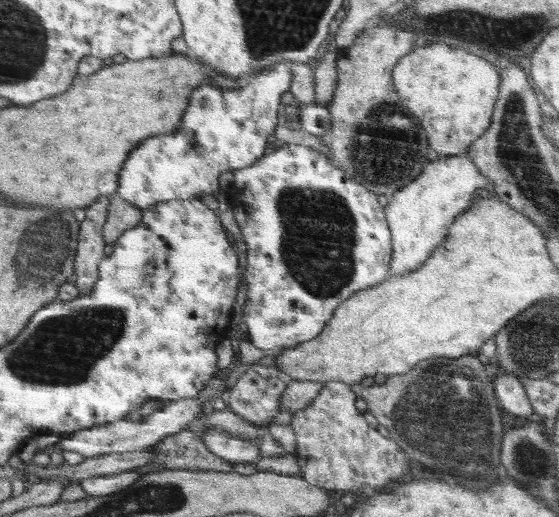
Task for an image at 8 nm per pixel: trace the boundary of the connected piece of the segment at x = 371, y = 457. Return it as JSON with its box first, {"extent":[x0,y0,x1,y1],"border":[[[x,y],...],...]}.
{"extent":[291,381,410,495],"border":[[[326,381],[320,393],[308,405],[308,407],[297,411],[291,416],[291,428],[295,433],[295,445],[297,445],[294,456],[297,459],[301,477],[305,478],[311,485],[315,485],[330,491],[332,495],[344,494],[348,491],[356,492],[359,489],[375,493],[392,481],[404,478],[410,469],[410,463],[406,459],[405,453],[401,446],[392,439],[382,437],[376,428],[372,429],[362,413],[354,407],[353,390],[346,382],[328,382]]]}

